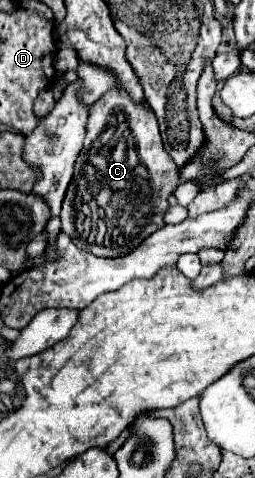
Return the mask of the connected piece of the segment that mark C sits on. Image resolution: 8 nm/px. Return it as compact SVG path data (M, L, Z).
M113 87L89 109L85 147L75 163L75 177L67 189L61 209L61 231L67 233L79 249L87 249L97 257L119 257L135 249L147 235L165 225L163 215L169 209L167 197L177 189L177 165L167 157L159 125L147 101L133 101L127 89Z

